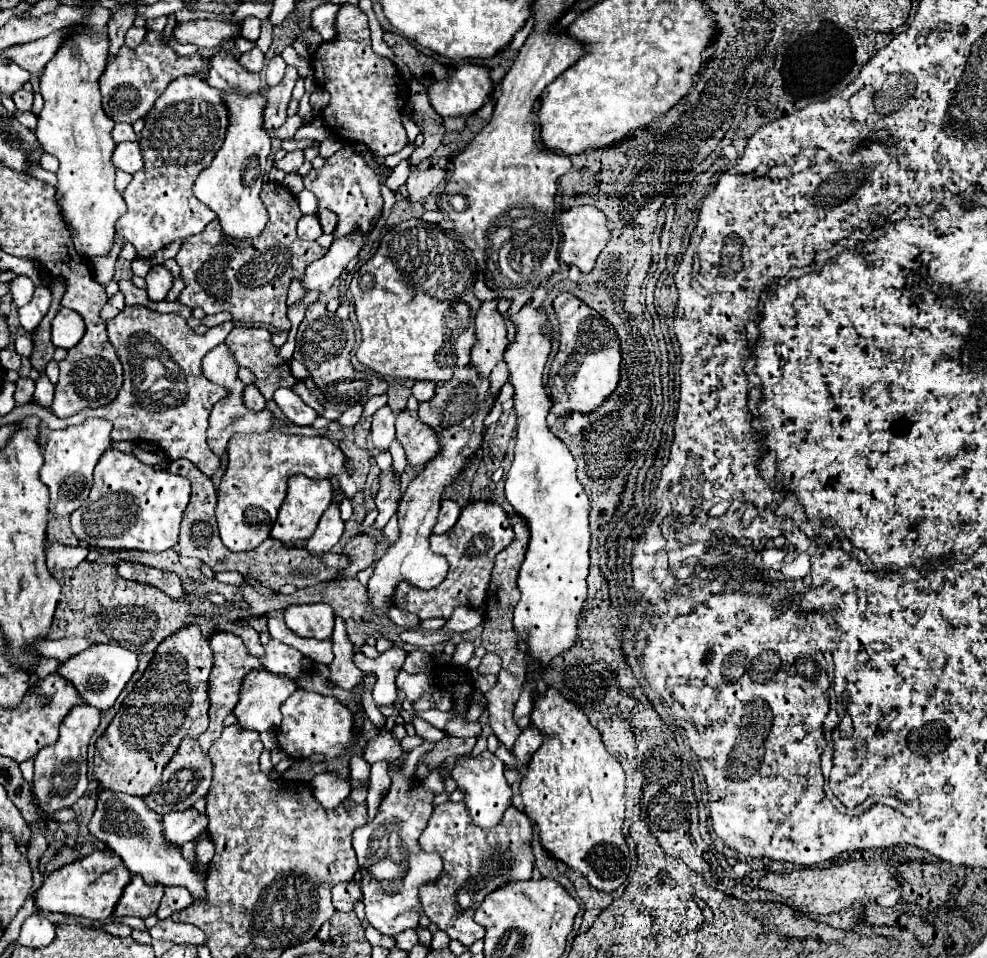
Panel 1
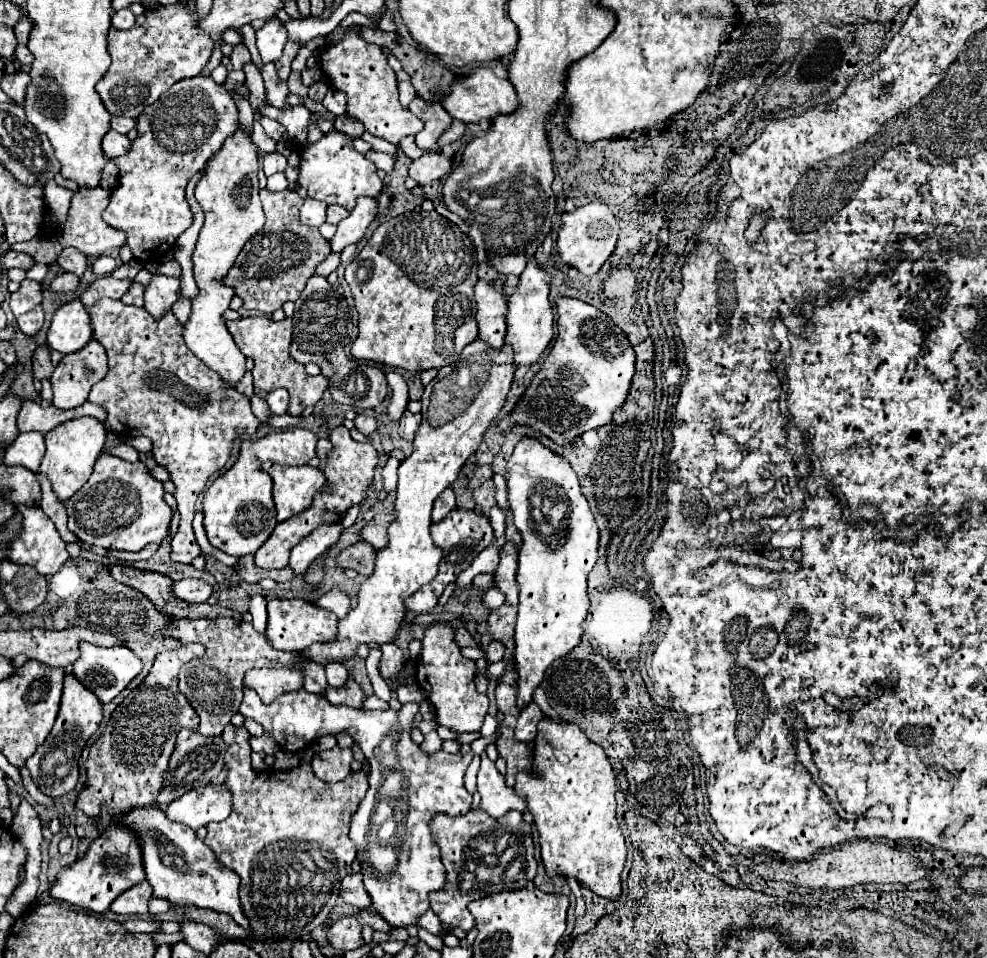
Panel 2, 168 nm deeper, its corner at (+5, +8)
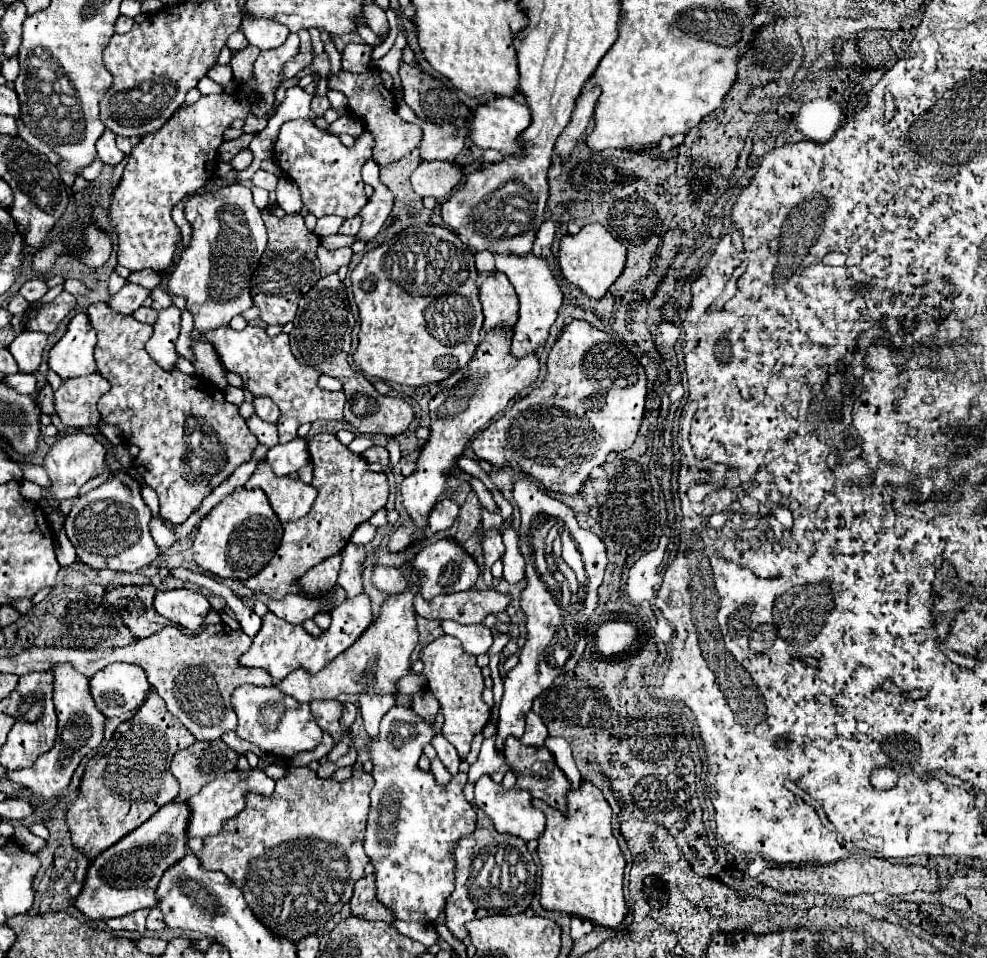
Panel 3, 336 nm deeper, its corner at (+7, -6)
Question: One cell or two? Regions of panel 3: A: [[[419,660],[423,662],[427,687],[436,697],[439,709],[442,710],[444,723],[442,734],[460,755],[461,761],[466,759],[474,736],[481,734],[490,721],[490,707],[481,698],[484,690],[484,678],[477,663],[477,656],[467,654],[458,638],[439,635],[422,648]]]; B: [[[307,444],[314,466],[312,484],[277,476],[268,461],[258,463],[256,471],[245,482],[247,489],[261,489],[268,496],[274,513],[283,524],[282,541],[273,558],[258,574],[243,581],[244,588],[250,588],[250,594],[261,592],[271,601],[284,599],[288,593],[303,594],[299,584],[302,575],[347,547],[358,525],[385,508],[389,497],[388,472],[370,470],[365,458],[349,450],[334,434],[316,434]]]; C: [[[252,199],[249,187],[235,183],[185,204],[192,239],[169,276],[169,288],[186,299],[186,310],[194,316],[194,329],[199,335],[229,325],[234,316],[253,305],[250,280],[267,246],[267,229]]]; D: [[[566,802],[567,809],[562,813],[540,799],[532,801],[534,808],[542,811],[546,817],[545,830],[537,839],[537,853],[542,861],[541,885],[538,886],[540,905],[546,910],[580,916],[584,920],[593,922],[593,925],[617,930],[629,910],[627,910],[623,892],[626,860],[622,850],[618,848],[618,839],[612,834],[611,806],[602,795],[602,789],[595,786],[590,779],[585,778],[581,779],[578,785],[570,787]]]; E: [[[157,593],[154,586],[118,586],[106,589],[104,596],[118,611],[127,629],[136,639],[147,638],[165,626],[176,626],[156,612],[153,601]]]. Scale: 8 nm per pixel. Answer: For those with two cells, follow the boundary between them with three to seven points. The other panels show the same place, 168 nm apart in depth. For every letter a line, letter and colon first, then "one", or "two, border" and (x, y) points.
A: one
B: two, border (310, 485), (316, 491), (316, 496), (310, 509), (303, 516), (287, 521), (283, 525)
C: one
D: one
E: one

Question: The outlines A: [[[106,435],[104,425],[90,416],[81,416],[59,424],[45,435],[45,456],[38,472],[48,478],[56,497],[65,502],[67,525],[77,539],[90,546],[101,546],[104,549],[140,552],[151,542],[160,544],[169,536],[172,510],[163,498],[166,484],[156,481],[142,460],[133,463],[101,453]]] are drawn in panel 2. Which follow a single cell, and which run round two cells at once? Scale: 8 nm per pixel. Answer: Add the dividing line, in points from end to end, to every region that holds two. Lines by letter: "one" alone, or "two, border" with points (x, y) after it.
A: two, border (101, 453), (95, 459), (91, 474), (87, 480), (64, 501)

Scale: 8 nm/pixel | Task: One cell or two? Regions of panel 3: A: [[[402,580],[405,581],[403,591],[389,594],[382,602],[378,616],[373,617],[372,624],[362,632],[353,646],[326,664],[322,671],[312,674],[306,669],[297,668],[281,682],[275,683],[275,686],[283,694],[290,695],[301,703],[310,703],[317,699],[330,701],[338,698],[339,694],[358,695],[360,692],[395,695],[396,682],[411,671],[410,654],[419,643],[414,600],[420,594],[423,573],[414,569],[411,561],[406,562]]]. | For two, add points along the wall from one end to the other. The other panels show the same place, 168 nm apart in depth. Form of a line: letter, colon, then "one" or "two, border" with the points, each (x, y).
A: one

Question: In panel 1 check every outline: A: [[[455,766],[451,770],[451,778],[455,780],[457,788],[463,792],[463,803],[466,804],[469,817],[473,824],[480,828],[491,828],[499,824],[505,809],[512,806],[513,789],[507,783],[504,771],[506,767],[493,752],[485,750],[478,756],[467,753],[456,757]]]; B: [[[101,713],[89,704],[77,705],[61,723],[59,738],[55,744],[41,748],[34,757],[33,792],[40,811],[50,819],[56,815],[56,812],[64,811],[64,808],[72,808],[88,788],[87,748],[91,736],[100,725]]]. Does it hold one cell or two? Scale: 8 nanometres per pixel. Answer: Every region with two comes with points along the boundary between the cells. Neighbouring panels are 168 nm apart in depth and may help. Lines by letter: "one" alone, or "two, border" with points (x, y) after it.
A: one
B: one

